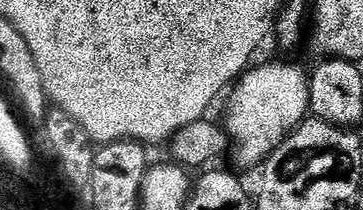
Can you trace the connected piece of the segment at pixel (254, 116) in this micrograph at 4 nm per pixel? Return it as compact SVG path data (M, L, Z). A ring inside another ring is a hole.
M270 61L267 65L257 65L247 68L238 78L229 94L230 102L226 105L226 121L224 120L226 136L232 142L232 149L234 145L235 159L242 165L261 166L277 149L280 142L307 120L310 113L310 78L307 70L302 70L300 66L293 65L290 61Z

